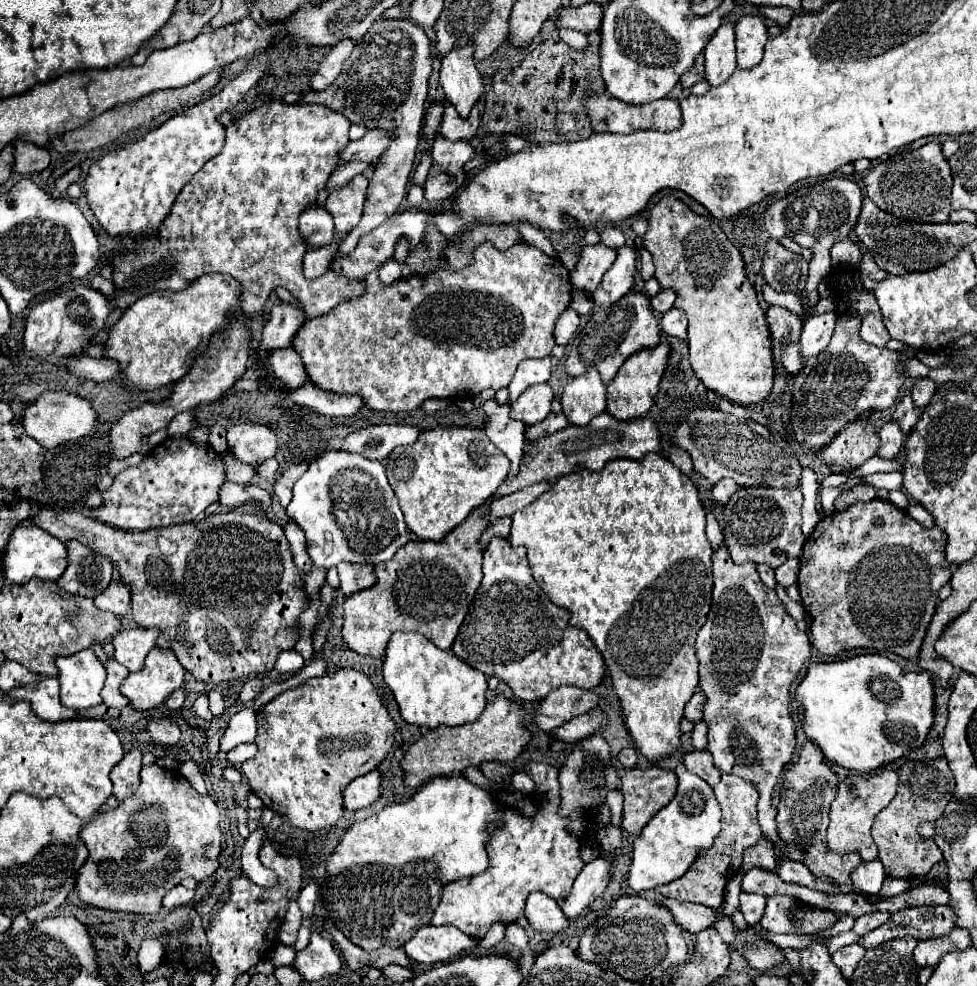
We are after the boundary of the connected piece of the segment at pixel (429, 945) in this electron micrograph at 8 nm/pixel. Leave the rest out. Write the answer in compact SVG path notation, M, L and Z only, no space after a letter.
M426 925L404 945L406 955L418 963L446 963L476 947L476 941L456 927Z

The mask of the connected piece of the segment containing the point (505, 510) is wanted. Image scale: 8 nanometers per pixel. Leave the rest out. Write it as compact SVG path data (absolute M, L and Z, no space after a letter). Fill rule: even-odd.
M534 483L526 489L520 489L520 491L514 491L506 497L500 497L494 501L494 505L490 505L490 513L488 513L488 521L496 521L500 517L510 517L514 515L516 511L524 509L526 505L530 505L540 493L548 491L550 489L550 483Z

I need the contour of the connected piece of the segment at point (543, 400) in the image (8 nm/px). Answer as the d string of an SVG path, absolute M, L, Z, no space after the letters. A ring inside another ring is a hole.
M548 383L532 385L512 403L510 415L518 421L524 421L526 425L534 425L550 415L552 401L554 401L554 391Z

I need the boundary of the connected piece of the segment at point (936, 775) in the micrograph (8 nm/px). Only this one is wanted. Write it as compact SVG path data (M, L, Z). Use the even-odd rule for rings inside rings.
M944 757L924 759L924 761L906 761L900 769L900 787L896 797L886 809L878 813L872 825L872 839L878 845L878 859L882 861L886 875L894 879L914 879L924 877L932 865L943 859L942 851L932 839L918 835L918 825L926 821L936 821L948 801L954 797L956 781Z

